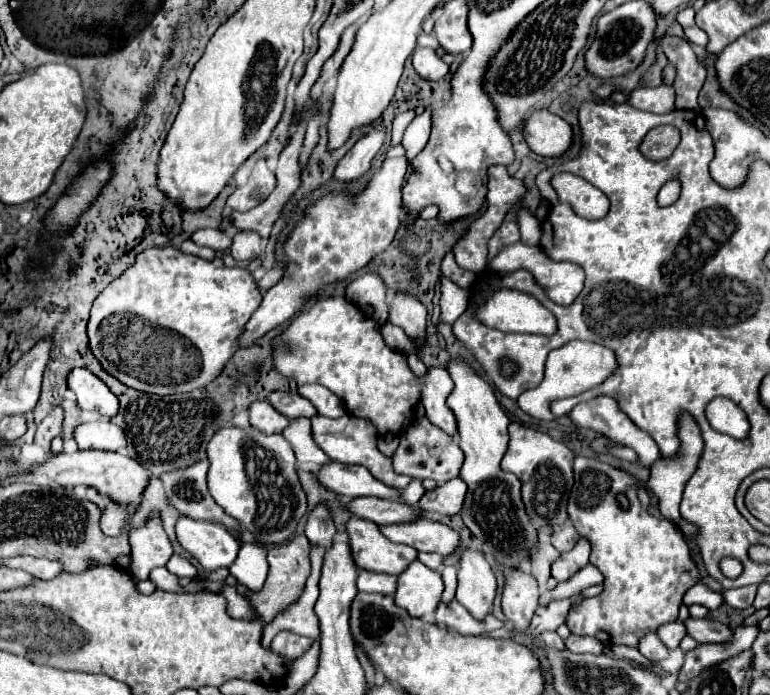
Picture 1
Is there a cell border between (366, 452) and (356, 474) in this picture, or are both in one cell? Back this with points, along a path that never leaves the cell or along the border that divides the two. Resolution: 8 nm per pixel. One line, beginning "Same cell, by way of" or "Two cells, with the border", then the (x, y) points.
Two cells, with the border (332, 461), (338, 461), (345, 465), (363, 465), (363, 467), (366, 467), (371, 472), (371, 475), (375, 476), (375, 479), (383, 483)

